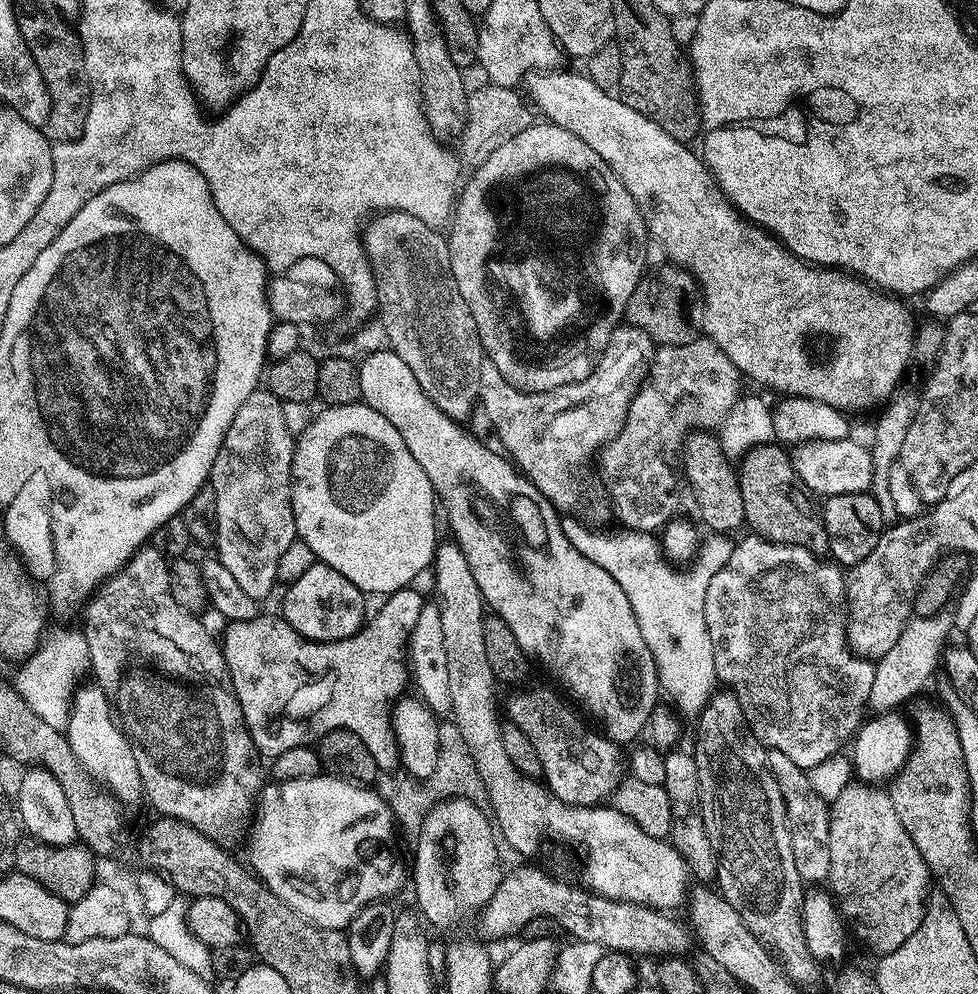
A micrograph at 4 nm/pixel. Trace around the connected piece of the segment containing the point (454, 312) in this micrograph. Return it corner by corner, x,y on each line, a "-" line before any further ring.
383,211
367,223
362,239
364,252
368,256
372,273
376,279
378,317
382,324
386,326
387,337
390,338
389,346
391,351
396,352
398,358
402,358
402,362
406,362
406,366
410,368
410,374
418,380
418,386
426,394
426,398
430,400
432,406
436,407
442,415
447,416
449,420
461,422
460,420
466,419
472,411
477,411
480,398
480,367
486,357
484,355
484,347
481,346
478,338
478,326
474,326
474,314
470,314
470,306
466,306
466,298
462,298
462,294
458,294
458,286
454,282
454,270
450,270
450,250
448,249
445,233
426,226
426,222
418,222
418,218
414,218
414,214

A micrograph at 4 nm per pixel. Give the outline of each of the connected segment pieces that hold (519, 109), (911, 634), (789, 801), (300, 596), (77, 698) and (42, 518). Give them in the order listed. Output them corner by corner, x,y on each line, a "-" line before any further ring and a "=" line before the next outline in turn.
484,82
481,88
473,87
468,93
466,126
458,141
459,163
463,167
465,164
468,170
480,168
482,162
486,162
486,158
490,158
490,154
498,150
498,146
503,146
504,143
510,142
510,138
522,134
522,130
526,130
532,123
534,123
533,109
516,88
498,86
491,82
=
951,615
916,616
909,620
902,630
902,638
894,642
891,650
886,650
884,656
875,661
876,674
874,687
870,690
868,699
869,709
873,713
891,712
899,709
911,696
916,696
928,684
928,679
938,672
938,663
942,658
942,647
948,631
953,631
954,625
=
767,749
768,765
782,790
782,798
788,815
788,829
790,830
790,842
794,850
794,866
798,866
798,874
801,880
827,881
830,870
830,820
832,814
829,801
823,800
820,793
810,782
808,772
800,768
782,750
=
318,562
310,566
310,570
306,570
298,582
287,585
285,592
288,593
284,596
282,619
307,640
341,640
353,636
365,623
365,593
329,564
=
89,682
82,685
81,683
72,693
66,735
84,769
95,780
100,781
113,796
125,798
124,796
131,794
132,788
141,787
138,762
134,762
134,750
130,750
130,742
120,731
112,707
108,705
106,694
99,684
=
35,472
18,488
14,498
3,509
2,530
24,561
24,567
32,579
37,582
51,581
56,574
57,558
54,552
52,526
54,500
51,476
46,472

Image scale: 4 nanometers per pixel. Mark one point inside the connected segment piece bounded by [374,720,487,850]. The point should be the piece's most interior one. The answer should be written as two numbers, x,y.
409,800

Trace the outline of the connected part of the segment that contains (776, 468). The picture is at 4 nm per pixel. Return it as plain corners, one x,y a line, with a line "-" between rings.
773,442
759,444
756,448
748,449
743,456
739,457
738,475
742,490
744,523
755,535
763,536
765,540
772,540
775,544
793,544
817,554
827,553
828,539
821,509
818,504
815,504
817,501
814,499
813,493
809,492
808,487
802,482
802,478
798,478
798,474
792,466
792,456
783,451
787,452
779,443

